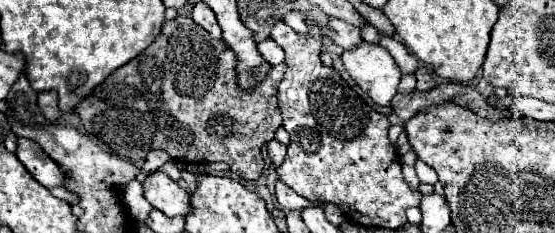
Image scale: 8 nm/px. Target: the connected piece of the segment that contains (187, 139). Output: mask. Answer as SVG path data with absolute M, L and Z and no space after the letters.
M177 16L163 24L155 42L123 68L115 70L101 86L97 86L85 102L79 104L77 114L85 130L103 142L111 152L131 162L143 162L151 150L165 150L179 162L227 162L231 172L245 180L257 180L263 174L261 146L273 140L277 128L283 124L277 106L277 84L283 80L285 62L273 66L269 76L249 92L241 92L235 82L235 54L221 40L213 40L189 16Z

